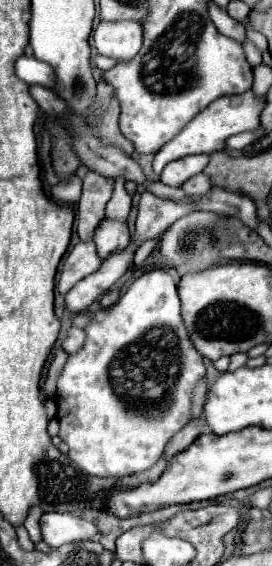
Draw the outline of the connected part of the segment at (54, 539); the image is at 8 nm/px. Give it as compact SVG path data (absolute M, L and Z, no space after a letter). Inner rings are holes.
M58 512L42 514L40 528L44 542L52 548L60 548L62 544L70 544L74 540L92 540L98 534L96 522L84 520L74 514L58 514Z

